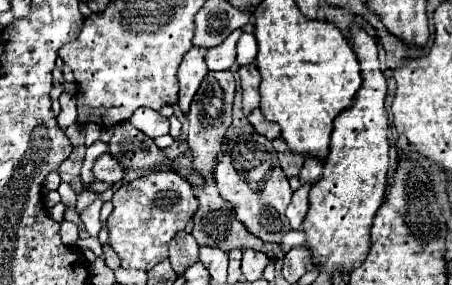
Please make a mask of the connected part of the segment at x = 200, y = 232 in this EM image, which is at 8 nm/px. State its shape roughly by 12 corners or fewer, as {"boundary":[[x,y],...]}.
{"boundary":[[214,184],[194,190],[192,236],[200,246],[284,256],[244,228]]}

